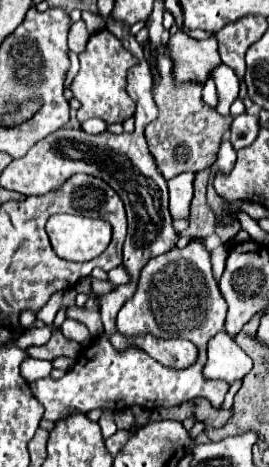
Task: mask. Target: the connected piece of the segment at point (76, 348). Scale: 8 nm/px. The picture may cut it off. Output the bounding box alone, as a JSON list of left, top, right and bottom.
[28,330,82,360]

